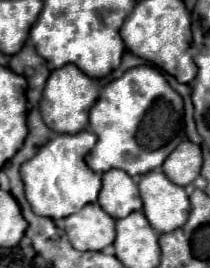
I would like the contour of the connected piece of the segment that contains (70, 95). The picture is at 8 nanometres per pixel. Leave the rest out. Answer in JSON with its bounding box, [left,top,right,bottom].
[40,64,98,134]

